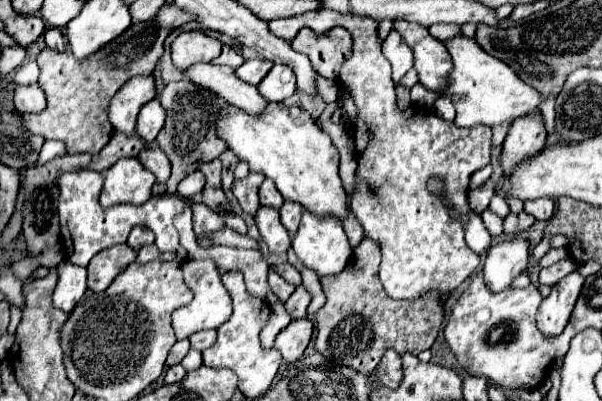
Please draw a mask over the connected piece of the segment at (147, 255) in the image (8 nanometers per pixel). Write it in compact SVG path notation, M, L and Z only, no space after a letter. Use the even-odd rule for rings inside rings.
M145 245L145 247L141 247L141 251L139 251L139 255L137 255L137 261L139 261L139 263L149 263L149 261L155 261L155 259L167 261L167 257L171 257L171 255L161 253L155 245Z

